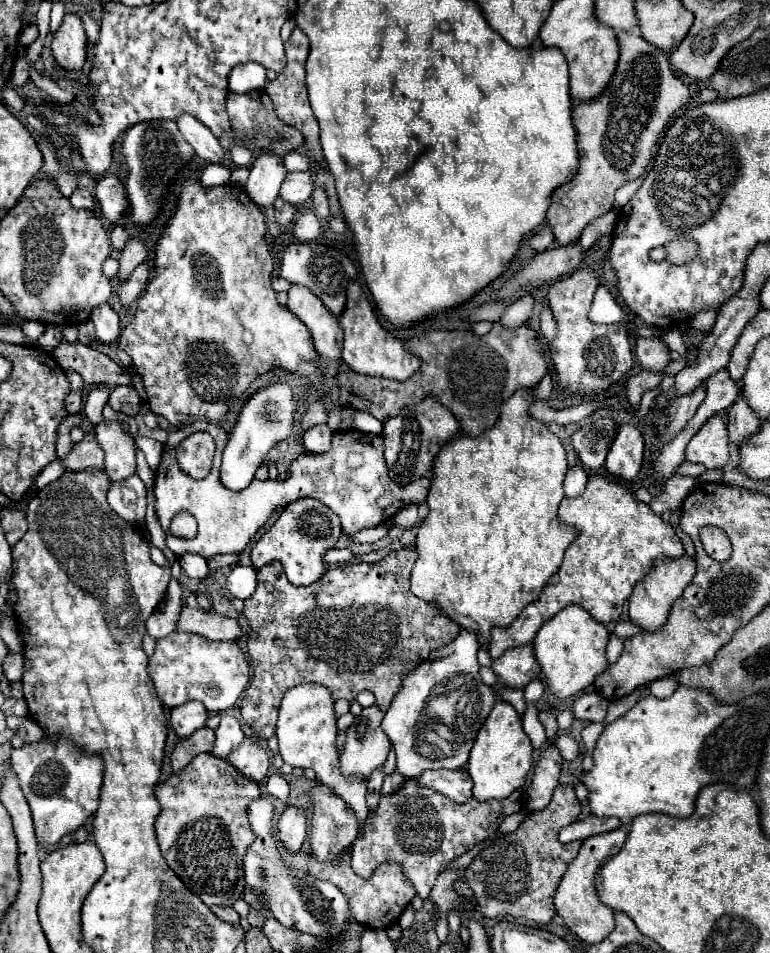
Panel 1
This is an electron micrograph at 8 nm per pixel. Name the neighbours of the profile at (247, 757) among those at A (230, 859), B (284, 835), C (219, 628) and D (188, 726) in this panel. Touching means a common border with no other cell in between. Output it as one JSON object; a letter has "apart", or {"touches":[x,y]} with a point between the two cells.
{"A":{"touches":[240,771]},"B":"apart","C":"apart","D":"apart"}

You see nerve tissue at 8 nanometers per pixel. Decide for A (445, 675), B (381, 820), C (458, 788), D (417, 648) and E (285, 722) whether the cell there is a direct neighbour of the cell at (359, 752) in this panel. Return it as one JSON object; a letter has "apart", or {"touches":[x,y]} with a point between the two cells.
{"A":{"touches":[385,732]},"B":"apart","C":"apart","D":{"touches":[380,708]},"E":{"touches":[340,769]}}

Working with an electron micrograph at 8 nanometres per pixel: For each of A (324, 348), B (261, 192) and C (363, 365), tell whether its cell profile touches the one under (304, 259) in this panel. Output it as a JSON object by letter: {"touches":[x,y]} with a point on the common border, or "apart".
{"A":{"touches":[317,297]},"B":"apart","C":{"touches":[346,297]}}

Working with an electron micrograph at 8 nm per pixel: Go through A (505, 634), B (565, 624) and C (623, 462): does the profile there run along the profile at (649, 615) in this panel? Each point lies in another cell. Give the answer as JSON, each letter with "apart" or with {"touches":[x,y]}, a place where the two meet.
{"A":{"touches":[649,571]},"B":"apart","C":"apart"}

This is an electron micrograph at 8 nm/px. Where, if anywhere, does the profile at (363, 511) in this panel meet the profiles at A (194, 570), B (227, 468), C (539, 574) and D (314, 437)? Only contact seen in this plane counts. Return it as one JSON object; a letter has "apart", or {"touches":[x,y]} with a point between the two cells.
{"A":{"touches":[195,553]},"B":{"touches":[232,489]},"C":{"touches":[428,490]},"D":{"touches":[326,451]}}

